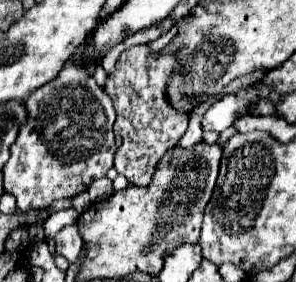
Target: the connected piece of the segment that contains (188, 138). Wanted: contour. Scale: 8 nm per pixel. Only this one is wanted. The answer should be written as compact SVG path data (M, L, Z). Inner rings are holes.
M194 110L192 114L190 114L190 122L188 122L188 130L182 134L182 138L180 138L180 146L182 148L186 148L186 146L192 146L192 144L196 144L196 142L200 142L202 140L202 128L200 128L200 114L198 114L198 110Z

